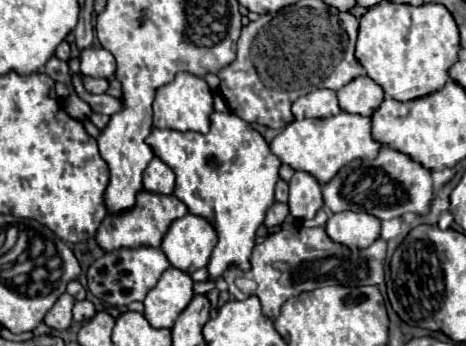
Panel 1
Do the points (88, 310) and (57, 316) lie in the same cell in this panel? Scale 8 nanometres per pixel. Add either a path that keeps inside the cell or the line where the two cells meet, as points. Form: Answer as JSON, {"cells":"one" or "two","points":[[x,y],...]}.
{"cells":"two","points":[[74,323],[72,311],[74,303],[77,300]]}

